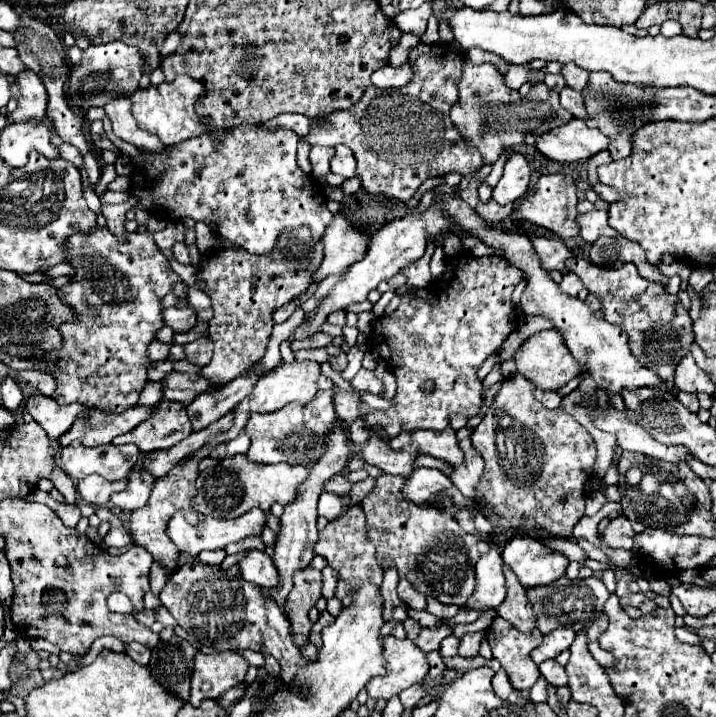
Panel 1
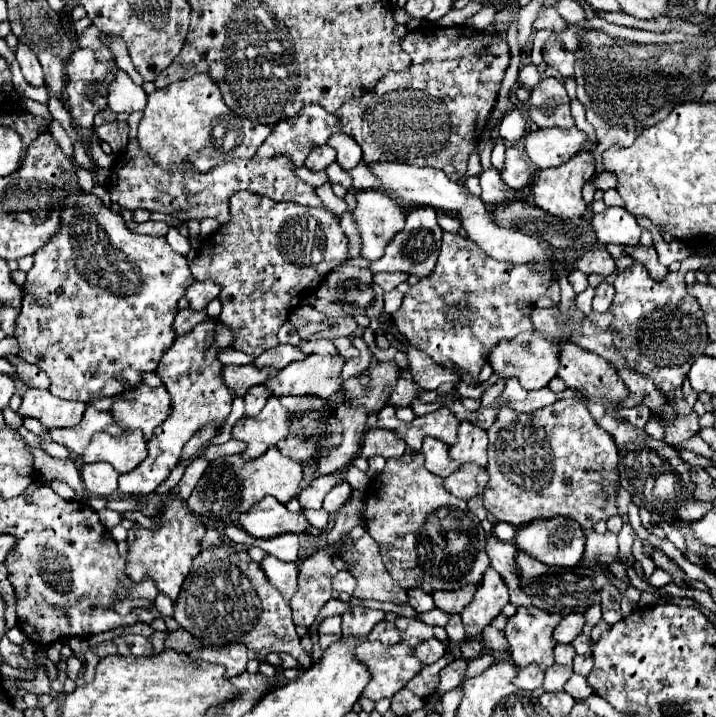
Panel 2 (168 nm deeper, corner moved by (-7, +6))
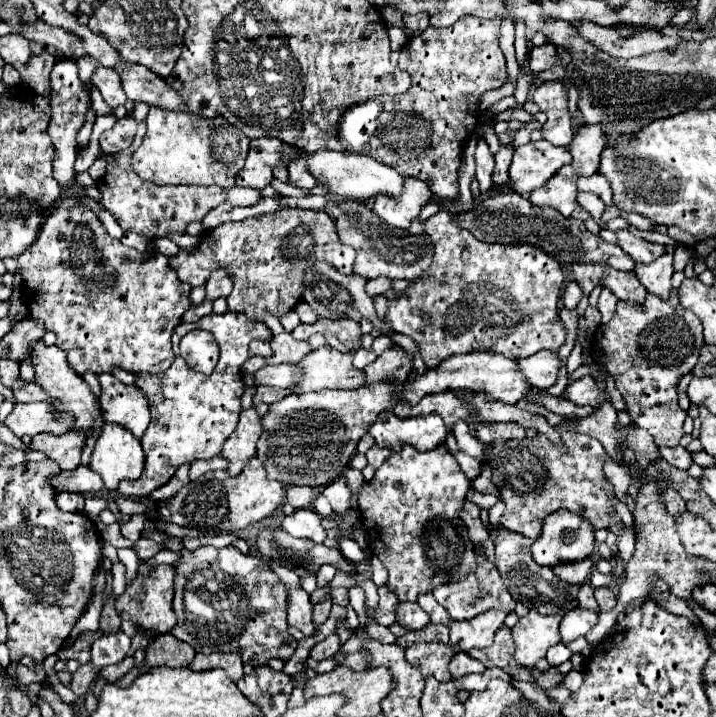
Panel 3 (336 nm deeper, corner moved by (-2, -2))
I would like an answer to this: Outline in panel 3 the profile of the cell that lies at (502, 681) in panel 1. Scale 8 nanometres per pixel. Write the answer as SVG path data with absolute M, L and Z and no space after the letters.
M549 668L547 672L543 672L543 674L539 674L539 676L537 676L537 680L535 680L535 686L537 686L537 690L543 690L543 692L547 692L549 688L557 686L561 678L563 678L563 676L557 672L557 668Z

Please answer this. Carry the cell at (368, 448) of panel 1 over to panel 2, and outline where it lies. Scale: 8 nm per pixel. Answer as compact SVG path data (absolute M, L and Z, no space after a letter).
M436 438L424 440L424 446L422 446L420 452L424 454L424 458L426 458L426 468L428 468L432 474L446 478L446 476L450 476L452 472L456 472L456 470L462 466L462 462L456 462L456 460L450 458L448 450L450 450L448 444L444 444L444 442L436 440Z

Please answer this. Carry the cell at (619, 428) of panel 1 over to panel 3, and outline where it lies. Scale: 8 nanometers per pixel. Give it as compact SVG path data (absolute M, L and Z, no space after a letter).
M541 350L529 358L521 358L519 360L519 368L523 370L523 374L527 376L527 380L537 386L537 388L549 388L555 384L559 368L561 368L561 360L557 356L557 352L549 352L549 350Z

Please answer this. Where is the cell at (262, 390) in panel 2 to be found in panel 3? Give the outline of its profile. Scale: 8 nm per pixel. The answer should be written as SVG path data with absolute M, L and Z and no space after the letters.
M257 386L257 392L253 396L253 404L257 402L267 402L273 404L281 398L285 398L289 394L289 390L281 390L281 388L269 388L269 386Z

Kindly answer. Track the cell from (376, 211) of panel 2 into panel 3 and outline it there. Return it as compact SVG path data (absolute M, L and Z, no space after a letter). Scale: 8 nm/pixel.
M405 178L405 188L399 198L393 196L377 196L373 204L373 212L389 226L407 230L411 220L419 216L421 208L429 202L433 192L419 178Z

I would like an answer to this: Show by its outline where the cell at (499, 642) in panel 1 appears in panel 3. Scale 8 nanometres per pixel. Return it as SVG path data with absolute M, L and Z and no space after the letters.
M529 610L525 616L521 616L513 628L513 658L525 668L533 668L539 658L545 658L547 648L561 642L559 622L559 614L543 616L535 610Z

